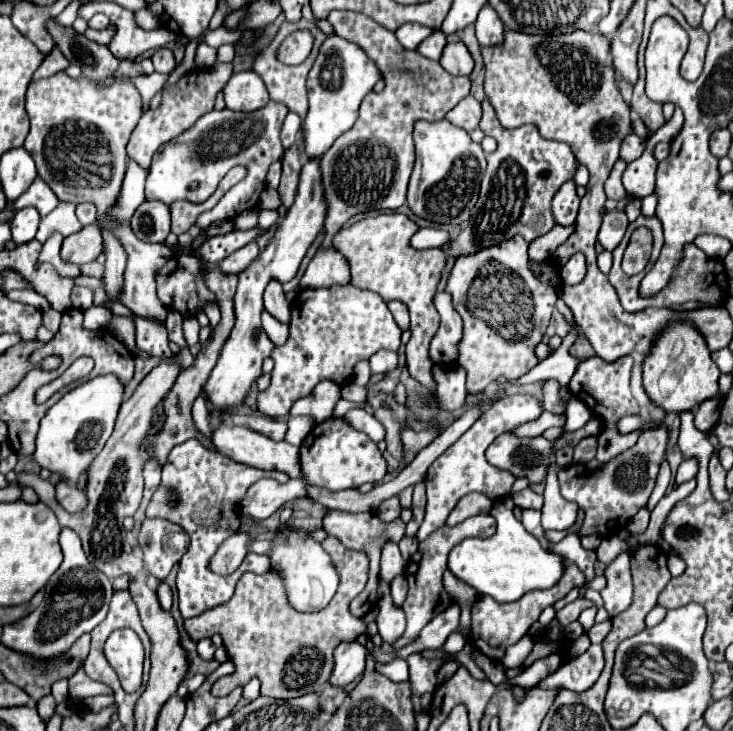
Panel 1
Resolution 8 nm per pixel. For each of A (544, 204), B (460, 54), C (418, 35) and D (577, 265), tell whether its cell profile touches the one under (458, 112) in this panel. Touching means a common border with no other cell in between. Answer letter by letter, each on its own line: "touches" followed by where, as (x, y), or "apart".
A: touches (481, 114)
B: apart
C: apart
D: apart

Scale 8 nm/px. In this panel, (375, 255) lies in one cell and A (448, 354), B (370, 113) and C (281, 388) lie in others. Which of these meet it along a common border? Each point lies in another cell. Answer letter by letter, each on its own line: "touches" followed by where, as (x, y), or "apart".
A: touches (436, 330)
B: touches (379, 211)
C: touches (370, 291)

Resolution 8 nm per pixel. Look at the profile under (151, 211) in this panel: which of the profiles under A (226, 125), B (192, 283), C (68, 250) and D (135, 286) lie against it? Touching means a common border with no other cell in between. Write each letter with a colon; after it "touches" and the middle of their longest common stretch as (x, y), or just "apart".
A: touches (159, 201)
B: apart
C: apart
D: touches (142, 239)

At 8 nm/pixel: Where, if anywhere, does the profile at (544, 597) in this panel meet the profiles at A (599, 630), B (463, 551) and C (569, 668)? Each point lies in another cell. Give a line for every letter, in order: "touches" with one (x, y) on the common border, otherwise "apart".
A: apart
B: touches (527, 591)
C: apart

